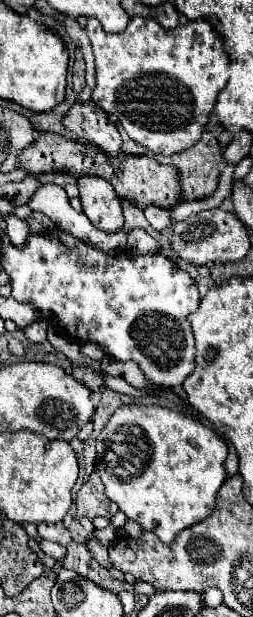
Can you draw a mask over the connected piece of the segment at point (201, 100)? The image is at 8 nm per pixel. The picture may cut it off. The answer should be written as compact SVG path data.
M133 16L121 34L107 34L97 20L89 20L85 30L93 46L97 68L97 86L91 100L103 108L109 118L129 134L131 140L145 146L153 154L169 156L191 148L201 138L209 114L213 112L217 92L227 82L229 58L225 42L211 30L211 24L205 20L195 20L181 24L175 30L165 30L153 18Z

